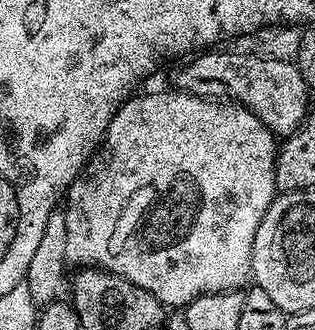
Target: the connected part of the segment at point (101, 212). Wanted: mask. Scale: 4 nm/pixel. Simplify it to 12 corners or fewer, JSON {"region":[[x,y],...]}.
{"region":[[132,94],[65,257],[164,308],[238,291],[277,194],[249,108]]}

